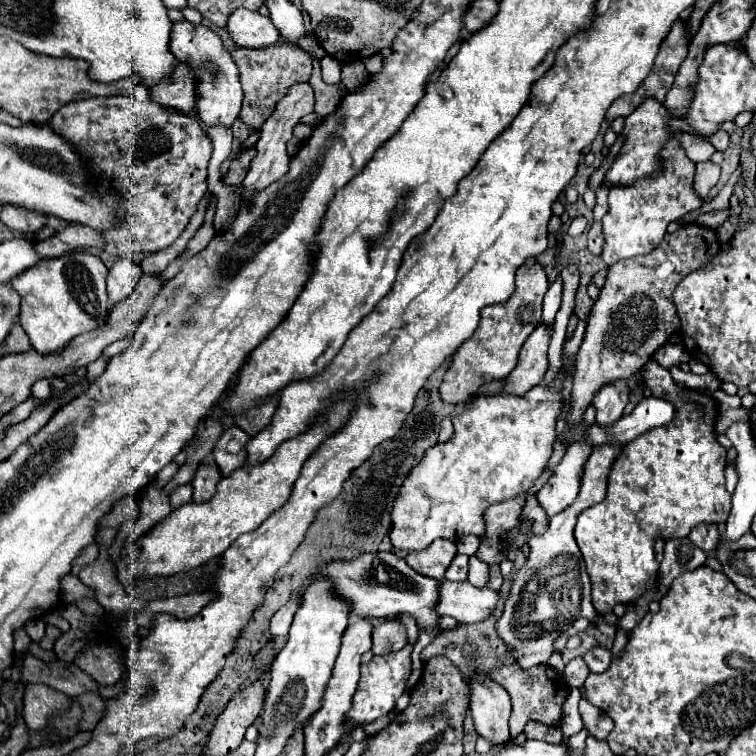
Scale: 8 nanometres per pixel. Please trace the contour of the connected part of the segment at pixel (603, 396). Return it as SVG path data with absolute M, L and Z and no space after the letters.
M626 380L612 382L610 386L604 386L596 398L594 398L594 408L596 408L596 422L604 428L616 424L622 414L624 406L628 404L628 384Z

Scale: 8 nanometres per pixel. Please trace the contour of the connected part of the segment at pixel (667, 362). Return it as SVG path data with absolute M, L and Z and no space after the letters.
M666 342L656 354L654 354L654 360L664 366L664 368L672 368L672 366L678 366L678 364L684 364L690 360L690 356L686 354L686 350L682 348L682 344L672 344L672 342Z

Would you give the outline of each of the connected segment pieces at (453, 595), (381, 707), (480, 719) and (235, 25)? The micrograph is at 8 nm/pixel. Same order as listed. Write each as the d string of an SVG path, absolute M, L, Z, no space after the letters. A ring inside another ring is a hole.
M448 582L440 586L440 616L452 616L458 624L476 624L486 620L496 604L500 602L500 592L490 588L476 588L470 582Z
M408 644L400 652L392 652L392 654L384 654L384 656L374 656L368 664L362 664L360 666L358 690L354 694L352 708L346 714L350 724L358 724L360 726L364 722L374 722L374 720L378 720L378 718L382 718L382 716L386 716L388 712L394 710L396 700L404 694L408 676L412 672L410 652L412 652L412 646Z
M478 672L472 678L470 712L474 718L476 732L492 746L504 746L510 742L508 720L512 708L508 692L500 684L486 680Z
M244 8L234 10L232 18L228 18L226 30L230 32L236 46L242 48L266 48L270 44L276 44L280 38L278 28L268 16Z

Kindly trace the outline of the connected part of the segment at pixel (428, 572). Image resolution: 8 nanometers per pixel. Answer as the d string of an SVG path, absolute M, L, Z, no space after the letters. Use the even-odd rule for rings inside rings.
M436 540L432 542L432 546L424 550L410 552L406 556L406 562L424 576L444 580L444 572L454 560L454 556L456 556L456 544L452 540Z

